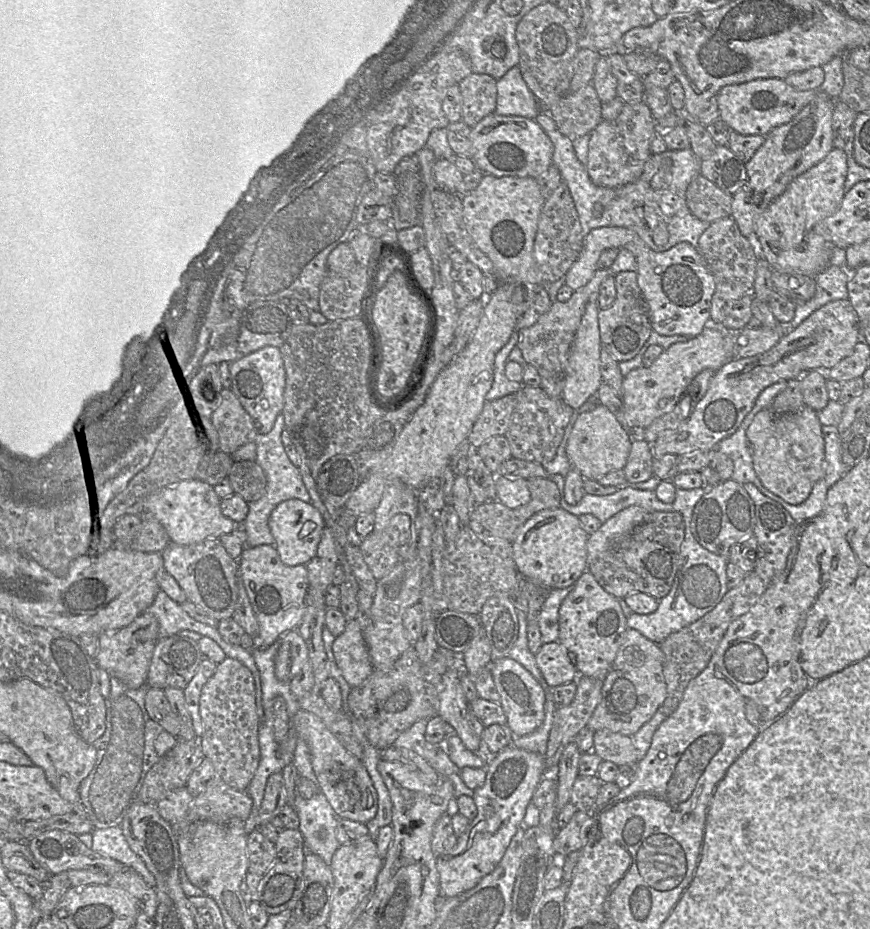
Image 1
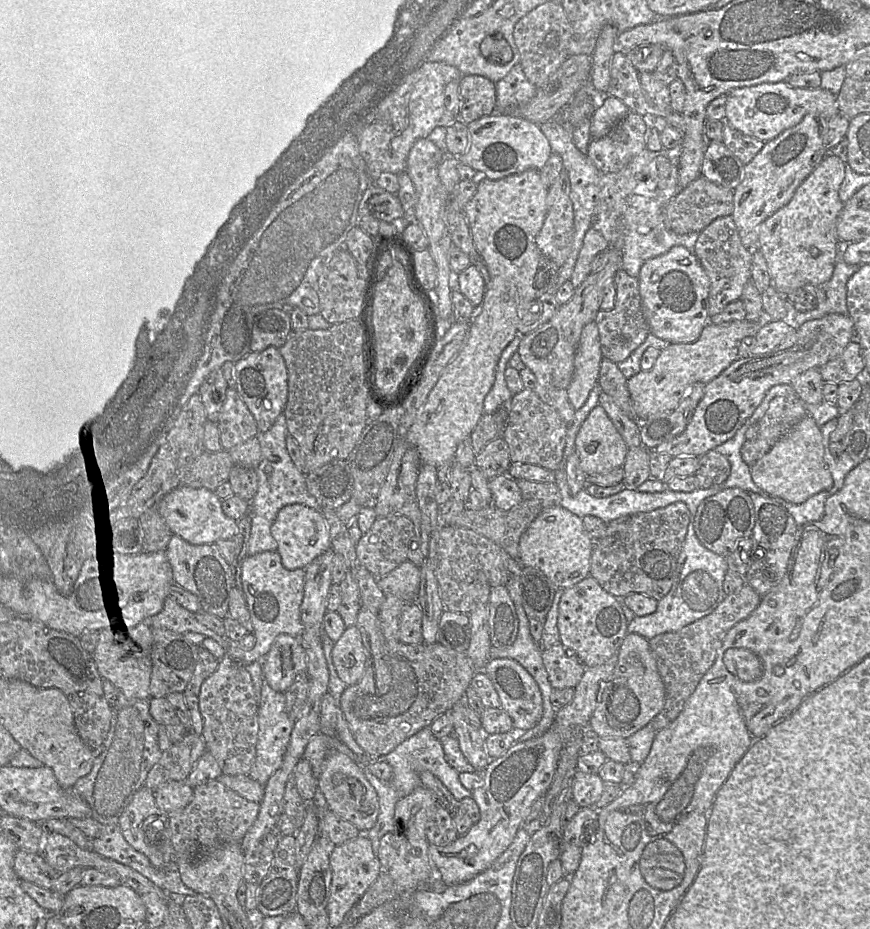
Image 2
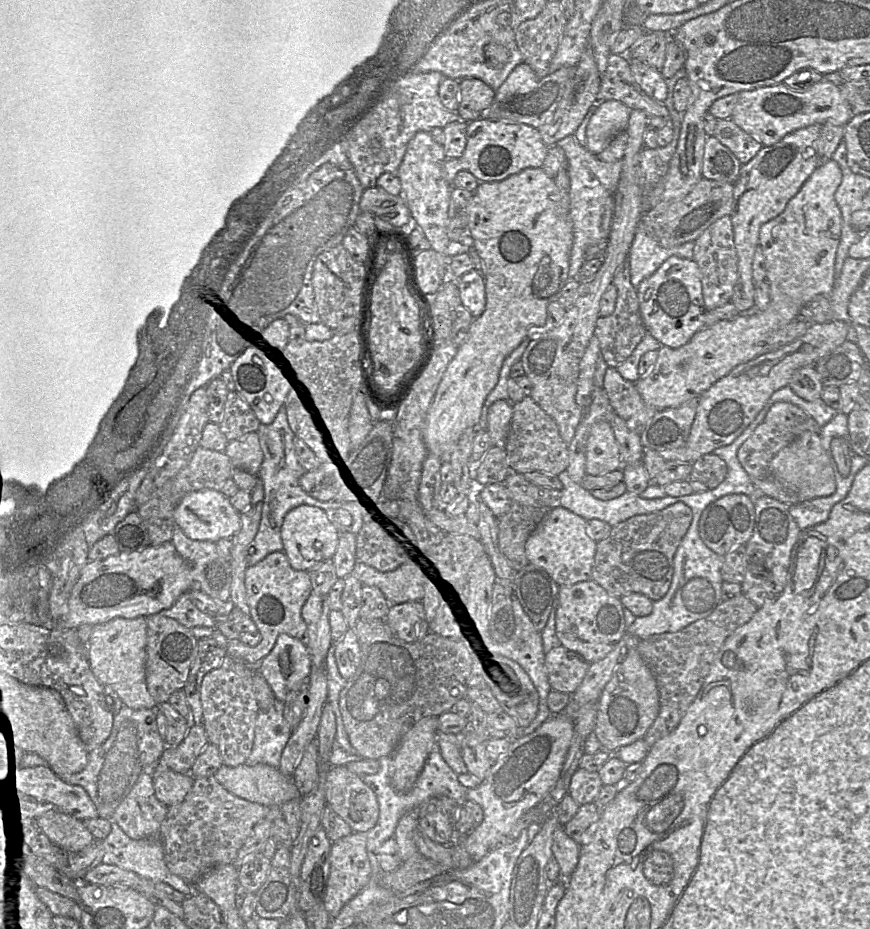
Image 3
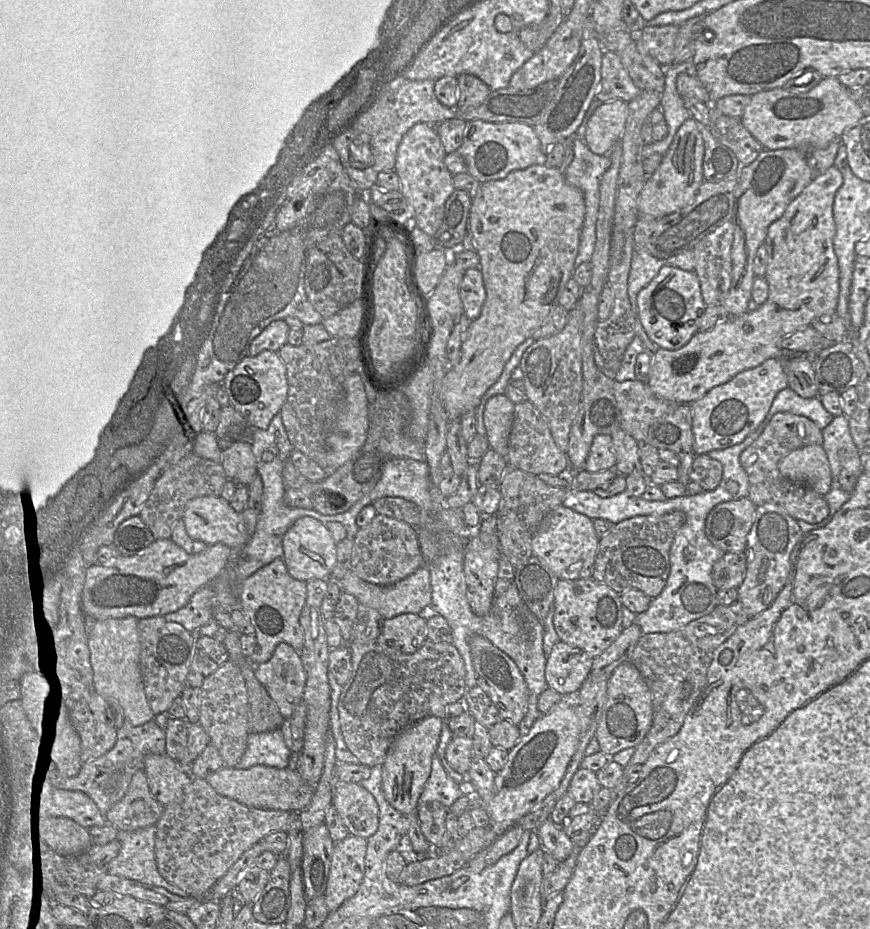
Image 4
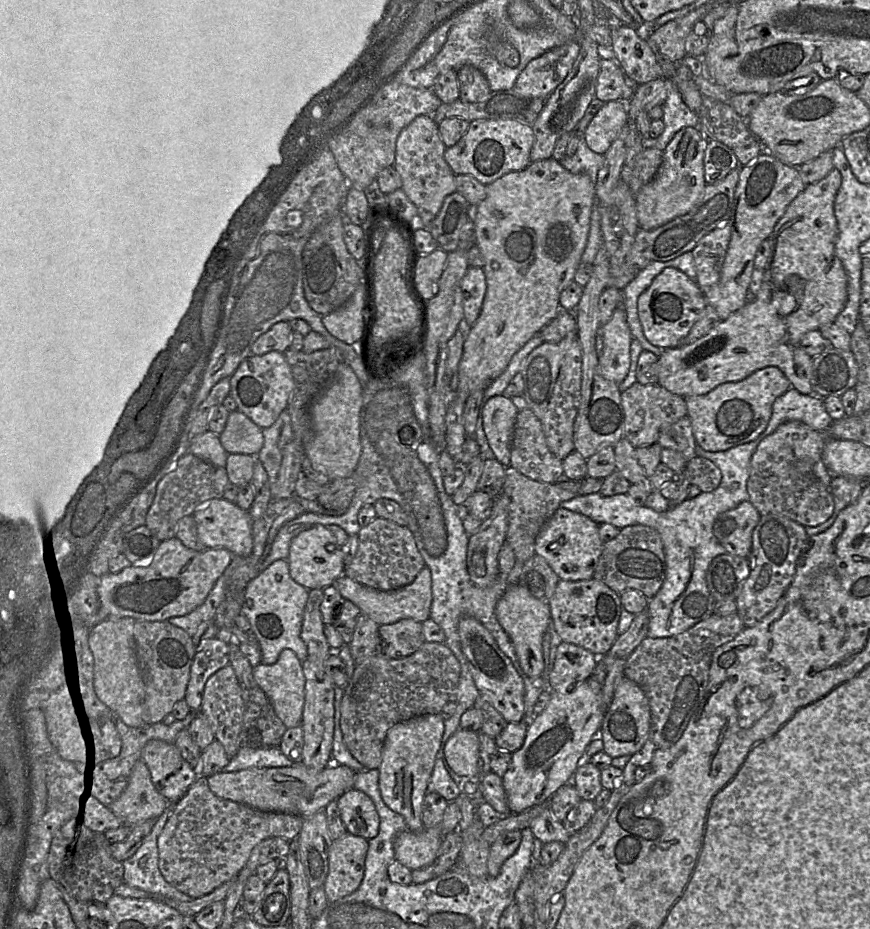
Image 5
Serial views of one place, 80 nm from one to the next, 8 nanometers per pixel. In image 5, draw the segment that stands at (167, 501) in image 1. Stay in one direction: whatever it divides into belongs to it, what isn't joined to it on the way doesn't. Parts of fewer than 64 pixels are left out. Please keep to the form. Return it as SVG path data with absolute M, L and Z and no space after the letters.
M211 499L201 503L194 511L194 518L199 540L206 548L225 548L235 557L248 558L252 554L252 527L254 520L247 511L226 499Z

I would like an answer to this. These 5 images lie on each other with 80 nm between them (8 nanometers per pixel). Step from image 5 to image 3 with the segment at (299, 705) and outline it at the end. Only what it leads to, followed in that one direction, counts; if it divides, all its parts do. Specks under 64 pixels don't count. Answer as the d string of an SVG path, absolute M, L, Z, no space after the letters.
M280 634L272 651L257 667L275 699L284 703L293 688L307 683L312 662L304 640Z

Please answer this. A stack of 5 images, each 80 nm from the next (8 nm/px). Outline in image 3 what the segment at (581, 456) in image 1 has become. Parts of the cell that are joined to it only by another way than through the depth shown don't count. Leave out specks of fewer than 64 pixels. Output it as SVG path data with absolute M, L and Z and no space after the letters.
M605 420L595 422L586 443L586 473L603 475L623 467L611 424Z

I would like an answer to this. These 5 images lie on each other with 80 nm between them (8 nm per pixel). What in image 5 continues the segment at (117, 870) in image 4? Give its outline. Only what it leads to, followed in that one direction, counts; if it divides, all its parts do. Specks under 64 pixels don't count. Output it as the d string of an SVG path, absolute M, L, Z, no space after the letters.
M174 804L155 819L151 832L142 840L135 854L124 860L124 882L147 892L157 900L191 901L193 898L168 883L159 869L158 837L162 832Z

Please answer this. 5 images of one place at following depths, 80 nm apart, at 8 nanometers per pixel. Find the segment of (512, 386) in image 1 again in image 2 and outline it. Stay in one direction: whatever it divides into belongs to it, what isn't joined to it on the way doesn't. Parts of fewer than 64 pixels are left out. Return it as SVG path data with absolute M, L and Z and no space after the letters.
M516 335L500 356L494 384L484 399L484 414L493 414L498 409L506 407L513 397L513 394L510 392L506 384L505 370L512 355L515 352L518 352L521 338L521 335Z

